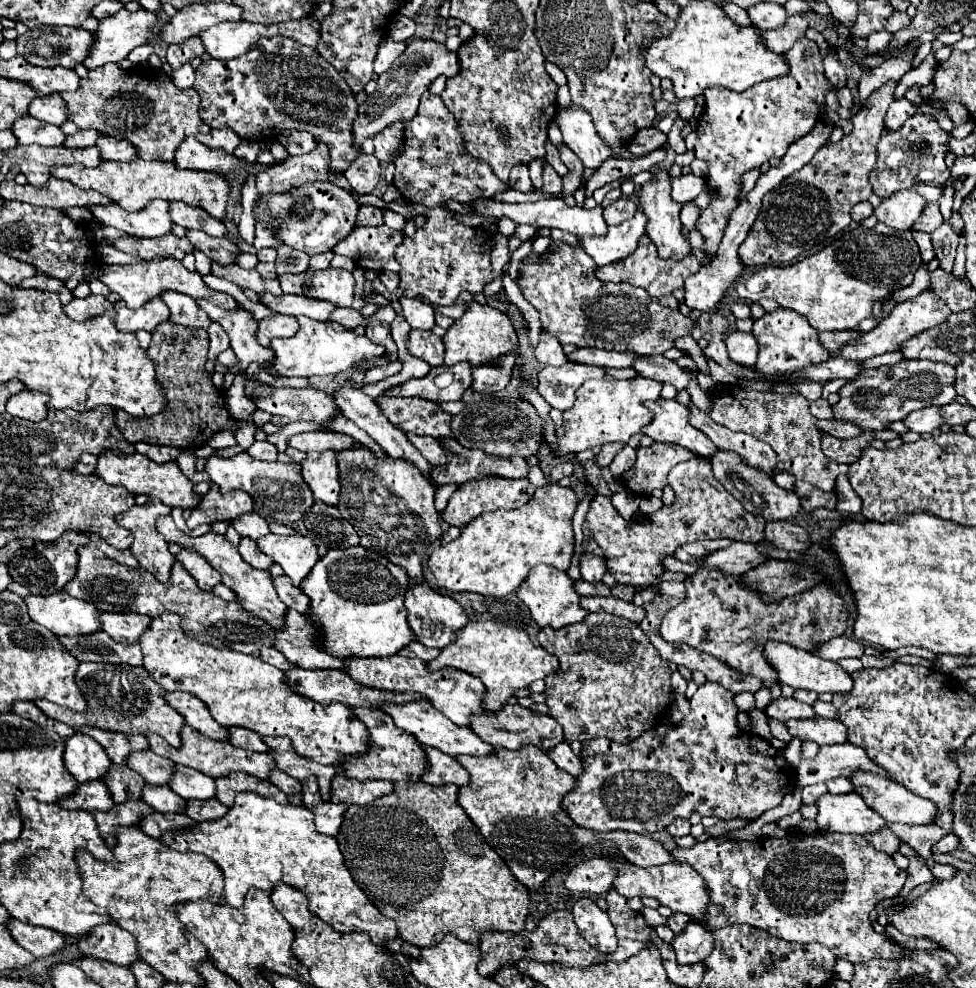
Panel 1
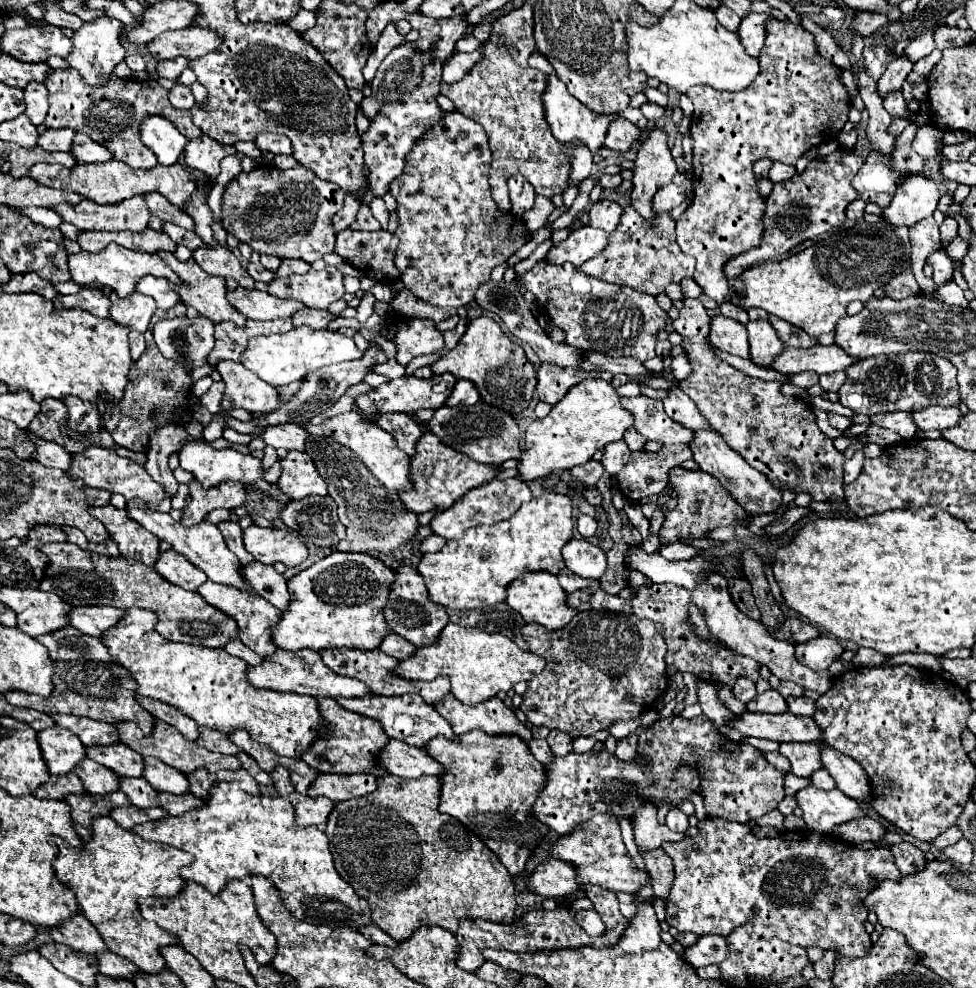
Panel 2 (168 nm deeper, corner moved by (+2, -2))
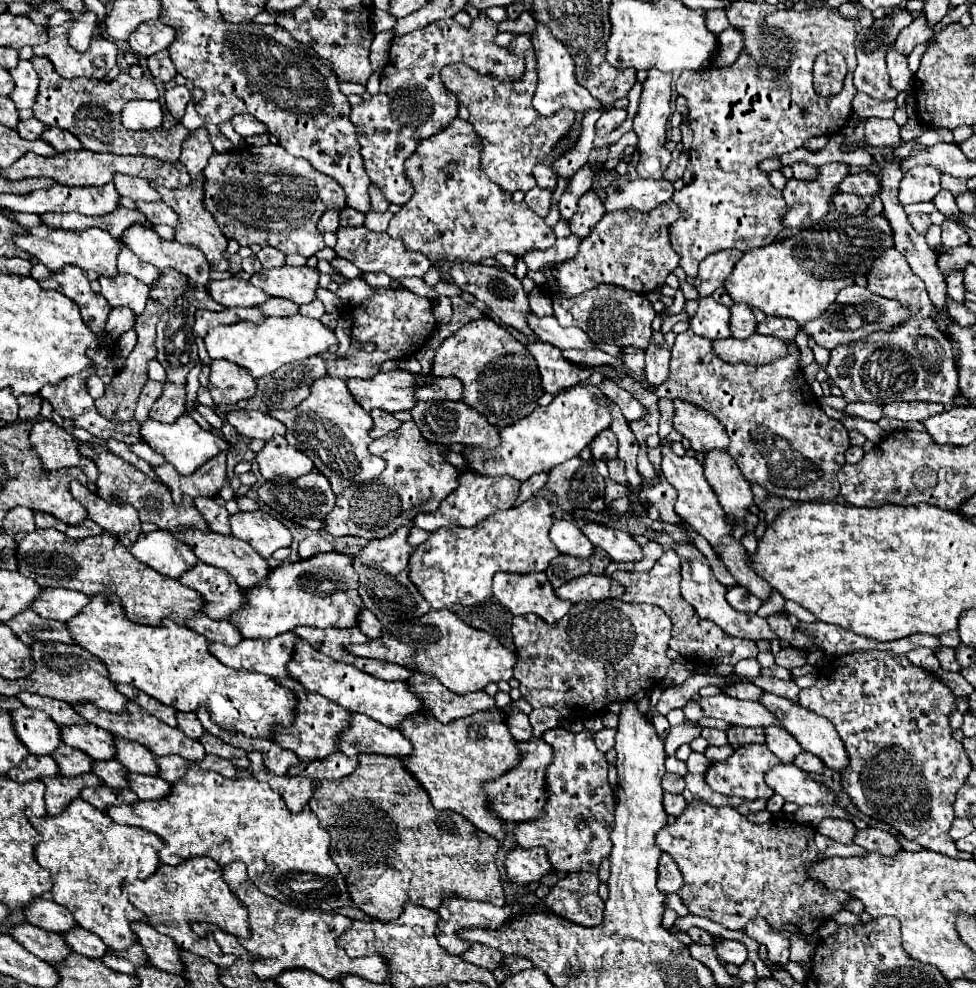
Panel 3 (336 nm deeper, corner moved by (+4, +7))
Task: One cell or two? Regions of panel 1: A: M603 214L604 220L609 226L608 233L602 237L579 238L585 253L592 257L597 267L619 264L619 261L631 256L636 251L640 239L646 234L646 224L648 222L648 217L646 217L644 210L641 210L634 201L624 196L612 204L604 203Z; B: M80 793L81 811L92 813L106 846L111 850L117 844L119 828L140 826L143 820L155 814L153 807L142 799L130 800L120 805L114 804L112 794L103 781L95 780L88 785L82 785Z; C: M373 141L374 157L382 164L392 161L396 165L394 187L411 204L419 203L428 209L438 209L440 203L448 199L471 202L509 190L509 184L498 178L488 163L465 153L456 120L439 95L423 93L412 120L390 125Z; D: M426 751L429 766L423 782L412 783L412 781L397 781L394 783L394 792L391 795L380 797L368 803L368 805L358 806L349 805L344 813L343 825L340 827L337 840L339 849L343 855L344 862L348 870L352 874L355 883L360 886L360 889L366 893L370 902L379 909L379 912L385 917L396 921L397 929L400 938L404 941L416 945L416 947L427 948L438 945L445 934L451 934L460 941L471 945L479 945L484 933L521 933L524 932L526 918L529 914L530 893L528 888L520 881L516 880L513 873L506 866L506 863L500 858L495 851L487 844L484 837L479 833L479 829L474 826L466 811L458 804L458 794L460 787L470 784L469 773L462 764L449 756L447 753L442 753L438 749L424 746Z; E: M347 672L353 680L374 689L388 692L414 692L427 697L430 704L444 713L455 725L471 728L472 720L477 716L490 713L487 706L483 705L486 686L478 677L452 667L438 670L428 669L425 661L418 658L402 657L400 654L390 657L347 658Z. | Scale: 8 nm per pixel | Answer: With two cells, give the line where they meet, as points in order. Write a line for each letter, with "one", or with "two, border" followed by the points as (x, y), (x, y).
A: two, border (639, 208), (630, 219), (609, 226)
B: two, border (115, 804), (109, 810), (95, 810), (91, 812)
C: two, border (405, 123), (404, 136), (399, 149), (394, 154), (393, 160)
D: two, border (423, 782), (425, 781), (436, 786), (453, 783), (459, 787)
E: one

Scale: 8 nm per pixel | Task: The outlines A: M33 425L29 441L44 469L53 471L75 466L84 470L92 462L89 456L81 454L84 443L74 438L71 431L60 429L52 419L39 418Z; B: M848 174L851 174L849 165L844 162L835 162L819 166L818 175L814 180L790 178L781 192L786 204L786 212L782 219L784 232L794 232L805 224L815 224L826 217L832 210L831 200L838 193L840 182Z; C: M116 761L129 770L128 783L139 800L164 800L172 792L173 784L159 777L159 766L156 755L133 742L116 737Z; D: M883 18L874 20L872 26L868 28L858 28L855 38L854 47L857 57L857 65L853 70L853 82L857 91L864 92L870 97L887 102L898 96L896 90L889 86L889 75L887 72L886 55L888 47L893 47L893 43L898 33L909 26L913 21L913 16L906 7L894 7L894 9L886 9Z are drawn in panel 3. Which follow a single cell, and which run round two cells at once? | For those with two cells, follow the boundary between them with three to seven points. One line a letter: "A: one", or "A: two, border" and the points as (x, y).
A: one
B: one
C: two, border (129, 773), (142, 773), (158, 777)
D: one

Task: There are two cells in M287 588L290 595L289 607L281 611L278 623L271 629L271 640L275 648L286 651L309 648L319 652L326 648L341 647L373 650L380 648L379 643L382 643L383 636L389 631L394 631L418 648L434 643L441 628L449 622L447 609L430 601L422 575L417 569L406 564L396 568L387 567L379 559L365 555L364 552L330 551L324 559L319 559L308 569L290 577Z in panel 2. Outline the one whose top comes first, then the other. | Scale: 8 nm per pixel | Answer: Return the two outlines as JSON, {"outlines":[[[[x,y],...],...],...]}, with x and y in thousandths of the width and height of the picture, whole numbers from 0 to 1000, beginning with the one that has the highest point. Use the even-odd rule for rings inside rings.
{"outlines":[[[[338,558],[332,566],[327,566],[316,576],[303,580],[294,588],[297,602],[296,614],[286,621],[286,629],[278,637],[278,648],[282,656],[293,659],[305,659],[317,656],[319,659],[331,659],[334,656],[371,656],[382,658],[389,656],[392,644],[401,639],[392,627],[391,613],[397,608],[401,587],[405,585],[403,575],[373,559],[356,560]]],[[[414,571],[406,573],[403,578],[405,585],[401,587],[397,608],[391,613],[392,627],[401,639],[423,651],[425,656],[445,651],[452,636],[460,630],[458,616],[441,608],[432,582],[428,580],[427,576],[422,576]]]]}

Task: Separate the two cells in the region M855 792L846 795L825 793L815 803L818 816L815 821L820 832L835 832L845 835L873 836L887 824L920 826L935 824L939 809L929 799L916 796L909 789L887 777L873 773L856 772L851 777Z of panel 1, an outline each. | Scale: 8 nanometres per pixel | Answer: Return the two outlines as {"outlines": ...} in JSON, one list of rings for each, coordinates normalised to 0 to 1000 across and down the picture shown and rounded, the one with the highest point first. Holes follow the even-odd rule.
{"outlines":[[[[877,781],[872,786],[876,802],[885,809],[889,817],[895,819],[909,834],[924,833],[925,835],[943,836],[958,834],[962,819],[952,809],[939,806],[931,799],[921,795],[909,786],[901,786],[894,782]]],[[[848,802],[835,815],[838,816],[835,831],[840,842],[888,847],[897,845],[909,835],[909,831],[889,817],[877,802],[867,805]]]]}

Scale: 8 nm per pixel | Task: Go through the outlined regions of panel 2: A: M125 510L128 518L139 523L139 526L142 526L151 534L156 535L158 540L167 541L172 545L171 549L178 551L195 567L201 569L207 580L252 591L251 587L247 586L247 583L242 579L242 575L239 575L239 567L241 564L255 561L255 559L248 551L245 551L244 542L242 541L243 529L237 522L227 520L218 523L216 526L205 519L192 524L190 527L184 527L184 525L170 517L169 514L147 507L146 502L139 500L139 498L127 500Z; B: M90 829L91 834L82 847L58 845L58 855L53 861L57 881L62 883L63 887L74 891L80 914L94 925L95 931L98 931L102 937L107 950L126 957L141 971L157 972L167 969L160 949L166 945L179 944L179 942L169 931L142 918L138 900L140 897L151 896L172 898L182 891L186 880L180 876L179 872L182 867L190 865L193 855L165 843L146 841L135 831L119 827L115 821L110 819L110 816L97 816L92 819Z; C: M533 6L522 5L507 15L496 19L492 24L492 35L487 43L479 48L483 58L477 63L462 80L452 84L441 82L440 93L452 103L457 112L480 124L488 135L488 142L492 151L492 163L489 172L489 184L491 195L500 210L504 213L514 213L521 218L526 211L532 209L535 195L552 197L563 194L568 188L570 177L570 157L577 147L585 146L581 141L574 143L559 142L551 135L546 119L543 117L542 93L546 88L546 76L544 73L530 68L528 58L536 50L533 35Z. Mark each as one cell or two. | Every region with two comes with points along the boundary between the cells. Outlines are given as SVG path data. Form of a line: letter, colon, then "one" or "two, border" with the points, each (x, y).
A: two, border (217, 525), (227, 548), (240, 564)
B: one
C: two, border (536, 194), (524, 177), (519, 174), (513, 175), (506, 182), (511, 211)

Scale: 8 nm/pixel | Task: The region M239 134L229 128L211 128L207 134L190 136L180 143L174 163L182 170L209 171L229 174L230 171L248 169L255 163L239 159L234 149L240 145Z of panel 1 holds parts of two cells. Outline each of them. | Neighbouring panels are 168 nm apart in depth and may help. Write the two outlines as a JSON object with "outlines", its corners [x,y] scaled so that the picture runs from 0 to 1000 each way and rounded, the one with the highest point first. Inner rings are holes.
{"outlines":[[[[216,130],[216,133],[212,136],[206,136],[202,138],[203,143],[206,146],[212,147],[216,151],[230,151],[233,155],[240,154],[240,151],[246,147],[245,136],[243,136],[239,131],[235,130]]],[[[195,138],[184,145],[177,164],[186,172],[214,173],[223,176],[235,176],[236,173],[254,171],[263,166],[245,161],[240,154],[233,155],[226,150],[216,151],[206,146],[202,138]]]]}

